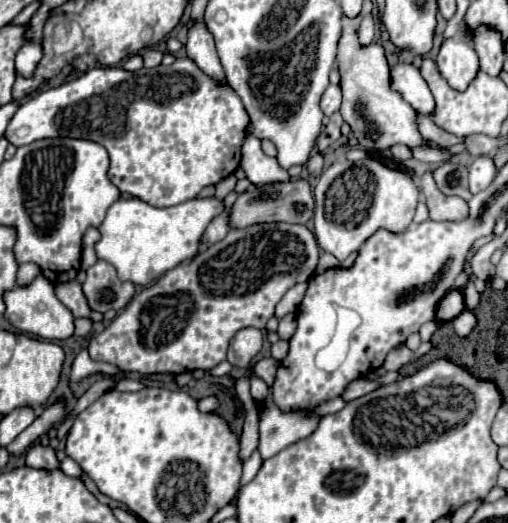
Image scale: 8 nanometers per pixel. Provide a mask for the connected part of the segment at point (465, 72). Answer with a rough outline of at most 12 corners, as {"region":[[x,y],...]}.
{"region":[[445,40],[437,68],[463,92],[479,72],[467,40]]}

